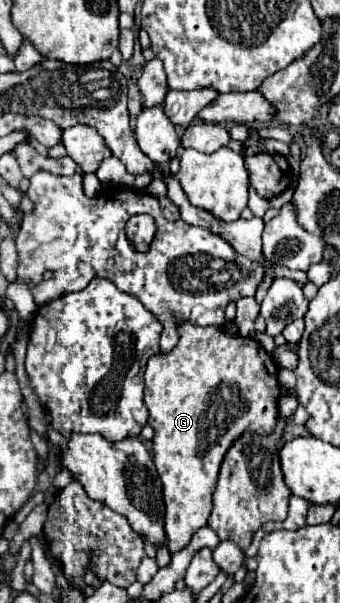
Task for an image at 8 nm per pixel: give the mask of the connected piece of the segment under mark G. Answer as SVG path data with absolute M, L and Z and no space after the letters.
M182 324L178 330L178 346L170 354L156 354L150 358L144 372L144 404L150 414L148 424L154 428L154 464L164 488L164 532L166 548L170 554L186 548L194 532L206 526L212 510L212 492L216 486L220 462L230 448L230 442L234 442L234 438L246 430L256 434L268 434L274 430L280 396L278 366L256 340L232 336L224 332L224 328L214 330L212 326L202 328L194 324Z

